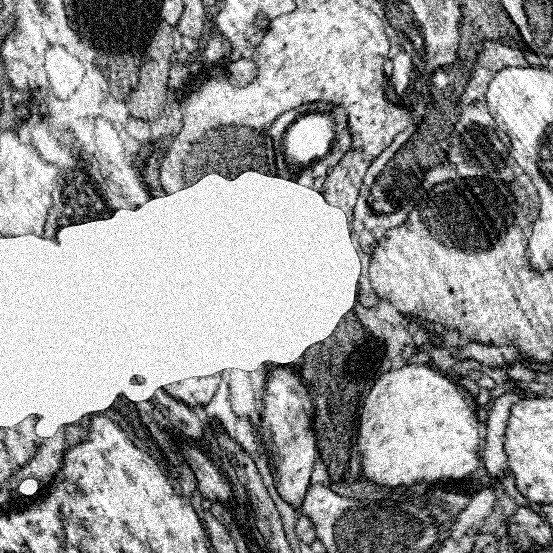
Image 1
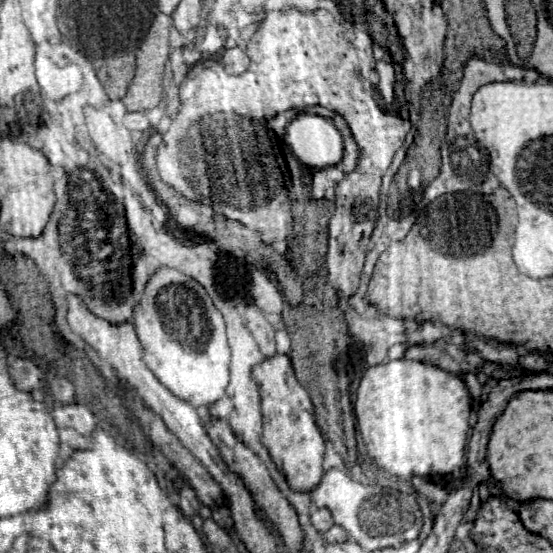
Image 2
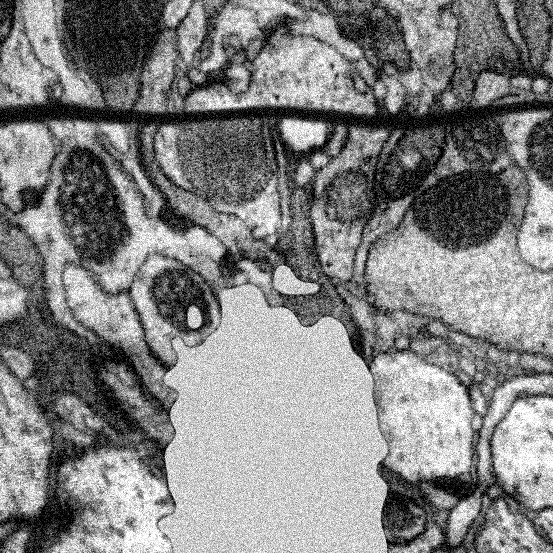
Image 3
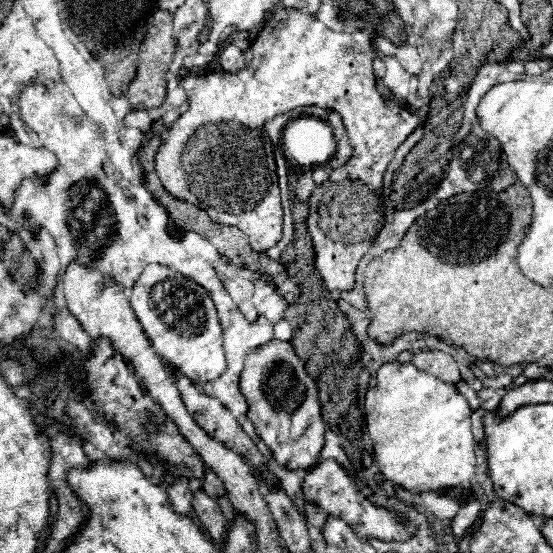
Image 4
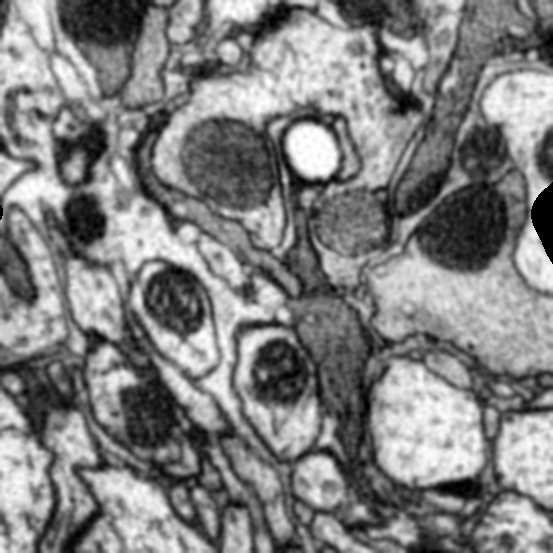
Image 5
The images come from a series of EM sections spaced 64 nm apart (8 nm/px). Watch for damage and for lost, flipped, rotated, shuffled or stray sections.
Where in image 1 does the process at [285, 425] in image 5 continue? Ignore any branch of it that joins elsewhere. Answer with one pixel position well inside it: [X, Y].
[286, 428]

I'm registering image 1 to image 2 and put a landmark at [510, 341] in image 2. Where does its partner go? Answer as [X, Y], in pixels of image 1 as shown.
[503, 352]

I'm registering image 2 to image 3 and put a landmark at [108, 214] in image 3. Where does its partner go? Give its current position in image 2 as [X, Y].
[109, 229]

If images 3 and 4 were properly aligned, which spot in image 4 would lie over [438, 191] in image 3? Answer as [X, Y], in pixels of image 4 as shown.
[440, 208]

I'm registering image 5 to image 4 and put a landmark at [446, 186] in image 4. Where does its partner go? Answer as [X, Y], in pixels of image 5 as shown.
[443, 185]

